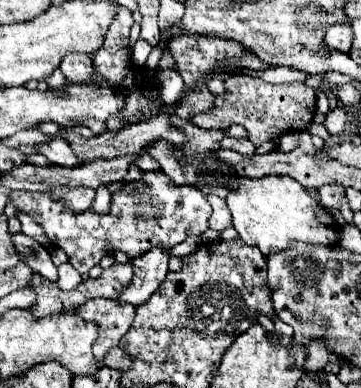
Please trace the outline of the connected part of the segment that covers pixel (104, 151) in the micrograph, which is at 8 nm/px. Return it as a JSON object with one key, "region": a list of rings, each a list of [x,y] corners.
{"region":[[[160,113],[160,117],[152,117],[152,119],[146,119],[146,121],[140,121],[136,125],[126,125],[118,131],[106,131],[102,135],[96,135],[96,137],[82,137],[80,133],[68,133],[64,129],[58,131],[58,135],[62,139],[66,139],[74,153],[78,153],[78,157],[82,157],[82,161],[96,161],[96,159],[114,159],[114,157],[122,157],[122,155],[132,155],[132,153],[138,153],[142,151],[148,143],[156,141],[156,139],[166,139],[170,143],[184,143],[186,141],[186,135],[182,129],[174,127],[168,123],[168,115],[166,113]]]}

